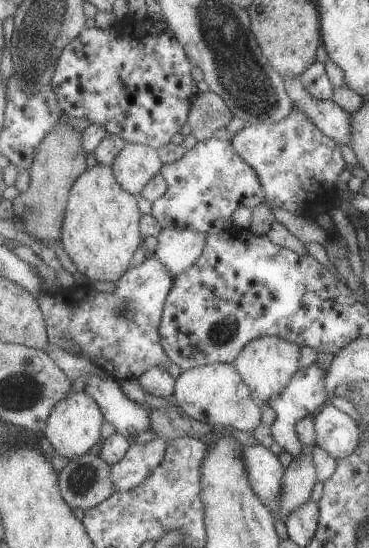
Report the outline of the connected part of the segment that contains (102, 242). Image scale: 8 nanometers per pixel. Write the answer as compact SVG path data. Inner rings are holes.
M100 163L87 169L75 181L63 223L62 242L84 281L112 281L116 284L132 267L130 261L138 247L144 248L145 239L138 198L120 185L111 166Z

